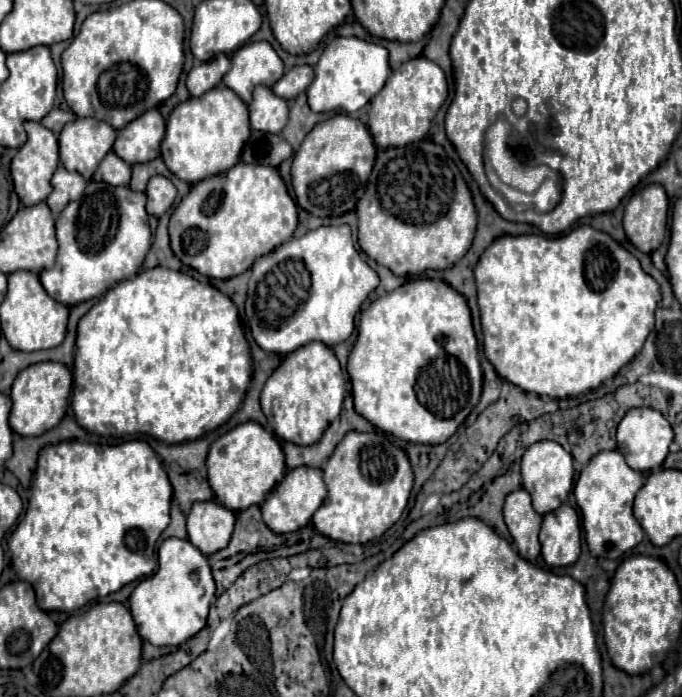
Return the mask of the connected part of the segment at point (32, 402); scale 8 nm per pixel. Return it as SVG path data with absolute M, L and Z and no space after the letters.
M49 361L23 369L11 387L11 401L13 401L13 409L9 415L11 429L23 437L37 437L53 429L65 415L71 395L71 385L73 385L73 377L69 369L61 363Z

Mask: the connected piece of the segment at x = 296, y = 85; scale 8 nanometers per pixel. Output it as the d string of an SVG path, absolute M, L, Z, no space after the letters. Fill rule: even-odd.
M297 65L297 67L289 69L271 89L281 99L289 101L289 99L295 99L295 95L303 93L311 85L313 79L315 79L313 67L309 67L309 65Z

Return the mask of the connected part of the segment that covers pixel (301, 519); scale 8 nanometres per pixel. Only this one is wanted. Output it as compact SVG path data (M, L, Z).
M295 467L295 469L289 469L285 473L285 479L269 493L269 497L261 505L263 521L275 533L297 531L297 529L305 527L311 521L313 513L319 509L319 505L323 503L325 497L327 497L327 489L325 489L325 483L323 483L321 469L315 469L315 467Z

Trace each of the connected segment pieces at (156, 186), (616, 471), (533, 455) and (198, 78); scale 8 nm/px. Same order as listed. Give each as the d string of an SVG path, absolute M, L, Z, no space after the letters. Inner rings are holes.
M153 175L147 183L147 213L161 217L175 201L177 189L175 185L163 177L163 175Z
M601 451L585 465L573 493L583 515L585 541L591 555L619 559L641 543L645 533L633 517L633 499L641 487L643 475L631 469L619 451Z
M539 441L531 445L521 461L521 477L523 477L523 489L533 499L533 509L539 515L547 515L555 511L567 497L573 487L573 457L555 441Z
M215 55L207 63L201 63L201 65L193 67L189 77L187 77L189 93L193 97L199 97L205 91L217 87L221 83L223 75L229 71L229 67L231 67L231 61L229 61L227 55Z

